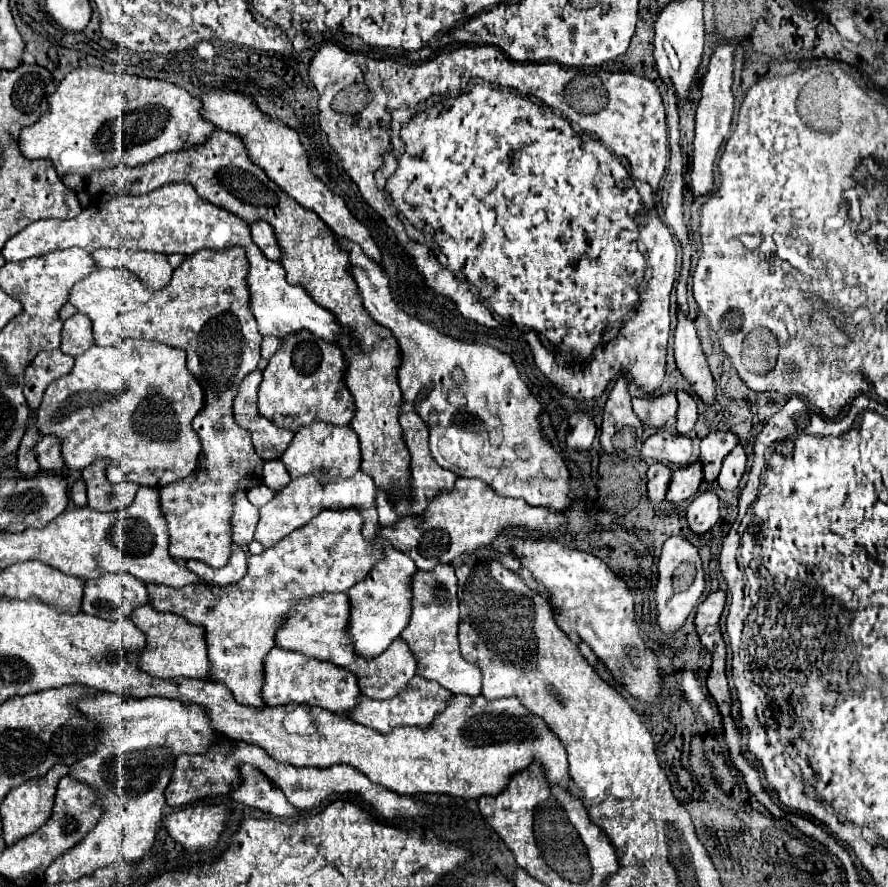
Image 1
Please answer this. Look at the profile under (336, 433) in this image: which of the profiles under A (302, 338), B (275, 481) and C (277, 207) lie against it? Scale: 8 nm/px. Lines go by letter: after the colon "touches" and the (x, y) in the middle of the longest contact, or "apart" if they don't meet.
A: touches (323, 421)
B: touches (285, 468)
C: touches (358, 444)

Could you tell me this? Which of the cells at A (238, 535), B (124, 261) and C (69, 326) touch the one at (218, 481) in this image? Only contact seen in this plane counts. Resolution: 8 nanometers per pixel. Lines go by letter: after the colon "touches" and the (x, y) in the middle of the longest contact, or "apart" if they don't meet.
A: touches (232, 511)
B: touches (138, 277)
C: touches (91, 324)

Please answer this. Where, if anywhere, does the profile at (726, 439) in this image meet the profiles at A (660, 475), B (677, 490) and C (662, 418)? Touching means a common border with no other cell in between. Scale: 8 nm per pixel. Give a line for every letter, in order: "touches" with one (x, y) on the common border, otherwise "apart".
A: apart
B: touches (701, 469)
C: apart

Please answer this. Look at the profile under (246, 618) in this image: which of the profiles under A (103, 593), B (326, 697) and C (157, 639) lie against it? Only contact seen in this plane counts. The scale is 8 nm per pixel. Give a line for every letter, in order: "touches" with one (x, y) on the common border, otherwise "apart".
A: touches (146, 593)
B: touches (262, 676)
C: touches (189, 623)

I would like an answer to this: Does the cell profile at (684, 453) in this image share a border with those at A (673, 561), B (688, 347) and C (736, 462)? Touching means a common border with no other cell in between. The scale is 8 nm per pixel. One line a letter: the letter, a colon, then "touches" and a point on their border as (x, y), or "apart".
A: apart
B: apart
C: apart

